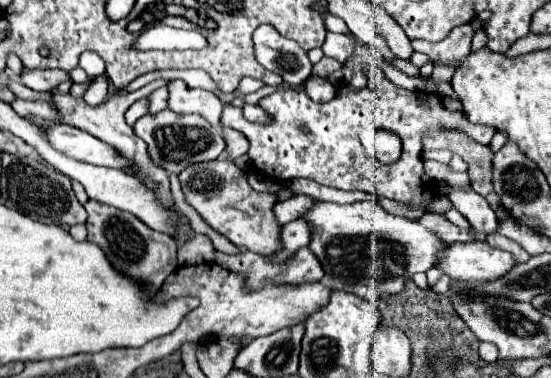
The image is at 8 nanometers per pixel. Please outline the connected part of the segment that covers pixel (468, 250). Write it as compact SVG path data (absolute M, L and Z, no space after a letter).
M486 242L450 244L440 254L440 268L452 282L474 286L502 278L516 266L514 256L506 250L492 248Z

